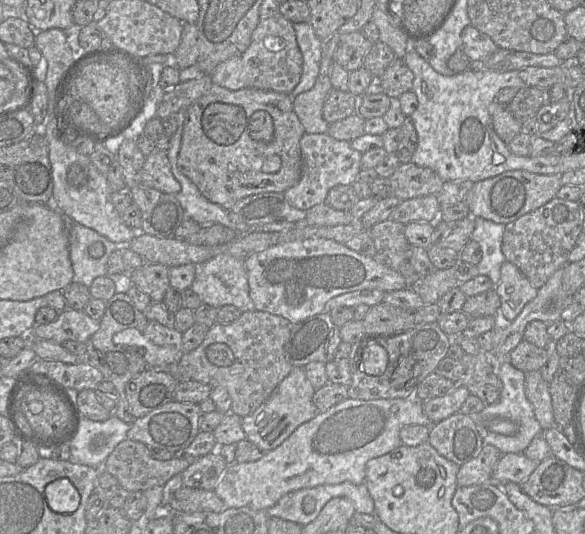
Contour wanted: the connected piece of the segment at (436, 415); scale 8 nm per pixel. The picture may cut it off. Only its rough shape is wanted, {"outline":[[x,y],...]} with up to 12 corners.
{"outline":[[462,384],[423,402],[432,424],[460,412],[470,395]]}

